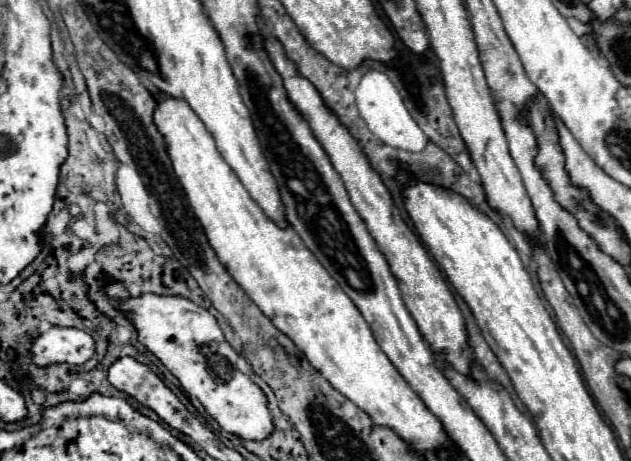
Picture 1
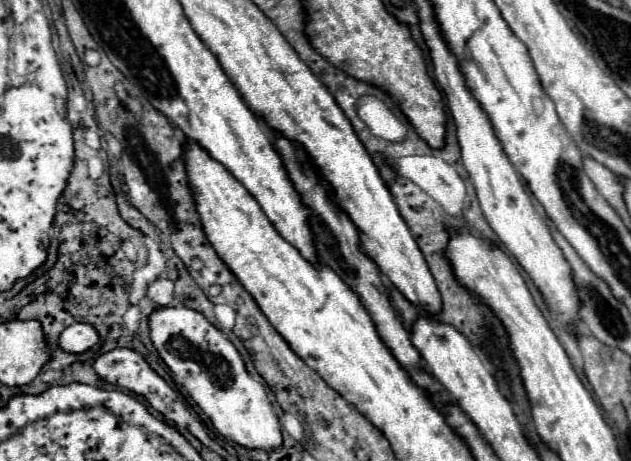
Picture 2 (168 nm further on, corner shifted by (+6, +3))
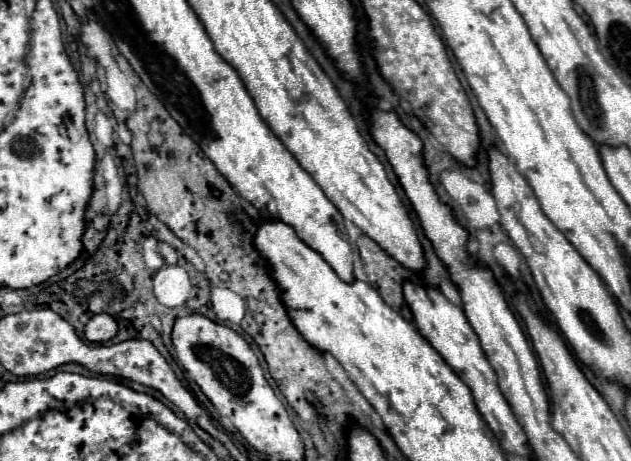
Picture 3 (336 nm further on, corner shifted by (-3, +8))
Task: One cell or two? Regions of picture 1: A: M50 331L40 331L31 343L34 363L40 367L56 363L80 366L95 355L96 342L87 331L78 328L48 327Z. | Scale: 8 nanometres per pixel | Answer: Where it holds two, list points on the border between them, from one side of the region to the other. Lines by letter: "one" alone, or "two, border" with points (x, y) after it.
A: one

